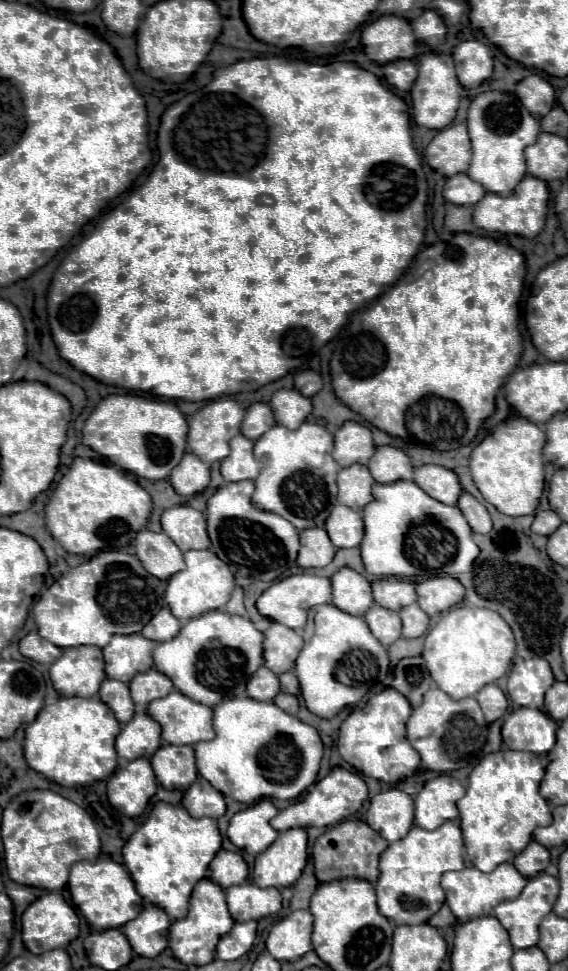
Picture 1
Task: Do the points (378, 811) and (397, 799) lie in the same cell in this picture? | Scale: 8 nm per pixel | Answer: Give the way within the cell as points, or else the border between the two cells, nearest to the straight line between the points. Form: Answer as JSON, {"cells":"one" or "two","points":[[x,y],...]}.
{"cells":"one","points":[[390,812]]}

